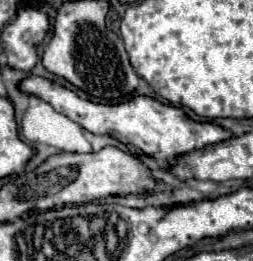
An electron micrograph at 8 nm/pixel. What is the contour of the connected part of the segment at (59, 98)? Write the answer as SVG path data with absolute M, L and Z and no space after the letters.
M29 76L27 80L23 80L21 90L27 92L27 94L35 94L35 96L43 98L57 112L71 118L73 122L77 122L85 130L89 130L93 134L109 134L109 136L117 138L135 156L141 156L141 154L153 156L153 154L161 152L161 158L173 162L177 156L189 154L193 150L201 150L209 144L217 144L217 142L223 142L223 140L233 136L231 130L221 128L219 124L195 122L181 108L171 106L171 104L161 104L161 102L157 102L153 98L147 98L147 96L137 96L135 100L129 100L129 102L123 102L123 104L117 104L117 106L93 104L89 100L79 98L73 90L63 88L59 84L53 84L45 78L39 78L39 76Z

